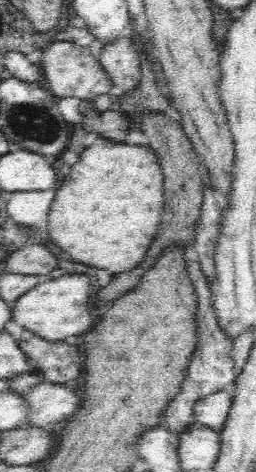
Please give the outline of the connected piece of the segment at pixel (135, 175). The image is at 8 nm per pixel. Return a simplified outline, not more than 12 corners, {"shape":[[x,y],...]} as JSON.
{"shape":[[118,109],[56,186],[48,235],[78,263],[136,270],[164,190]]}

